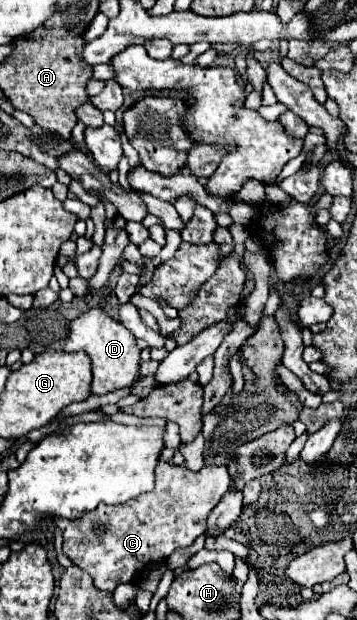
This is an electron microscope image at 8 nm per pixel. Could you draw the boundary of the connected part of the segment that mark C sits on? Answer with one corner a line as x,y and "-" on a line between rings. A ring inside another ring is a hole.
160,462
156,468
156,488
142,496
128,500
126,504
106,506
100,504
92,512
84,512
76,520
66,518
52,518
54,524
64,534
64,554
84,572
88,572
94,580
94,586
102,592
114,592
118,584
134,582
142,570
148,568
152,562
166,560
176,548
190,546
198,536
206,530
206,518
210,510
220,502
220,498
230,490
232,478
226,466
204,466
200,472
192,472
184,466

